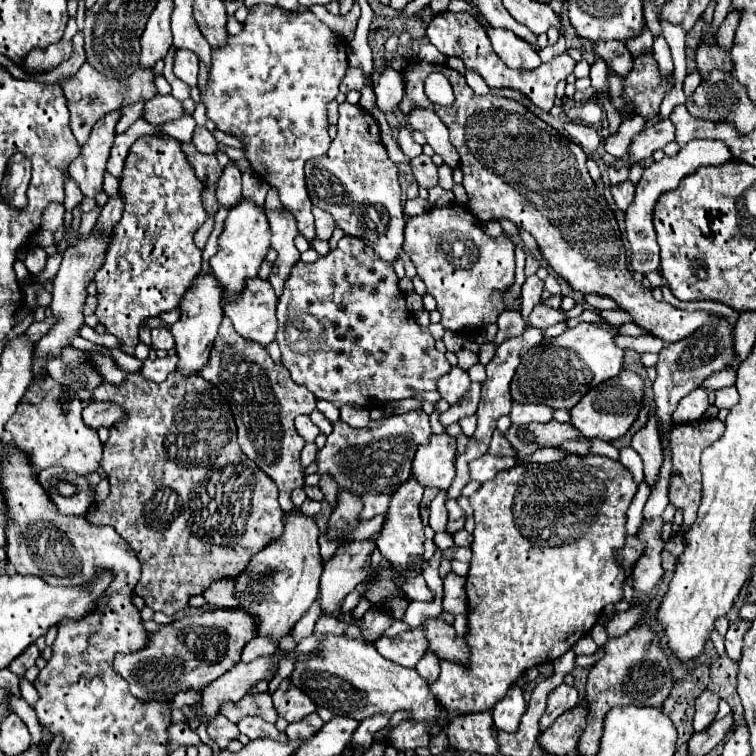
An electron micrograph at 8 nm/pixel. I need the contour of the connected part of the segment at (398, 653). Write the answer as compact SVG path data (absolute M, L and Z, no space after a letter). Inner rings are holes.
M424 625L404 631L392 639L384 637L376 643L376 649L382 657L388 657L390 661L396 661L404 667L416 667L416 663L424 657L428 651L428 639L424 635Z

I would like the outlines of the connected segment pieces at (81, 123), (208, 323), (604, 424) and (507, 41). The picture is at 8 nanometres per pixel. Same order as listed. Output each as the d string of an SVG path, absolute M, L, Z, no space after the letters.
M84 63L72 79L62 83L62 89L64 89L64 95L68 99L68 107L70 107L70 129L76 137L78 145L84 145L88 141L88 135L90 135L90 129L92 129L94 121L102 119L106 113L118 111L122 105L148 101L156 95L154 71L152 69L146 69L146 71L136 69L136 73L132 73L130 77L120 77L120 79L112 77L110 79L110 77L98 73L88 63Z
M208 271L200 273L190 287L186 289L180 301L180 319L170 327L170 333L176 339L176 351L180 357L180 373L198 373L208 363L212 341L216 339L220 321L222 321L222 287L218 279Z
M622 371L620 377L614 377L612 381L604 381L604 385L598 385L596 389L590 389L582 401L572 407L572 425L584 435L584 437L598 437L604 441L618 439L626 435L626 431L634 425L640 409L642 409L642 397L644 397L644 381L634 371Z
M488 27L486 33L492 43L494 53L506 63L506 67L510 67L510 69L536 69L542 63L538 51L530 43L526 43L524 39L514 35L512 31Z

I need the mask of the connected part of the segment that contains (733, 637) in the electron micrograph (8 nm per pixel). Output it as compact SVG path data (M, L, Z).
M732 621L730 627L728 627L728 633L726 633L726 655L732 659L732 661L740 661L742 657L742 639L744 639L744 633L750 629L750 621Z

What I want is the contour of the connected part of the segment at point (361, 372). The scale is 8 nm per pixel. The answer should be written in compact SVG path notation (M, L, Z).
M344 235L340 241L338 241L338 247L334 251L330 251L326 257L320 257L318 261L306 265L306 263L298 263L296 269L292 271L292 275L288 277L286 281L286 287L284 287L284 293L280 295L278 299L278 309L276 309L276 317L278 317L278 331L276 331L276 341L280 345L280 351L282 351L282 365L290 371L290 377L292 381L296 381L298 385L304 385L308 387L316 399L326 399L330 403L334 403L336 407L342 407L342 405L354 405L354 407L362 407L362 409L374 409L374 407L382 407L394 399L408 399L412 397L414 393L418 391L434 391L436 387L436 381L440 375L448 373L450 369L450 363L446 361L446 357L442 353L436 351L434 347L434 337L430 335L430 331L426 327L420 327L412 313L408 311L406 307L406 299L404 299L404 293L400 291L398 287L398 277L394 273L394 267L392 263L388 261L382 261L374 249L370 245L366 245L362 239L356 239L356 237L350 237L350 235Z

